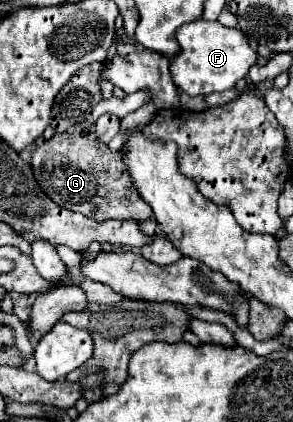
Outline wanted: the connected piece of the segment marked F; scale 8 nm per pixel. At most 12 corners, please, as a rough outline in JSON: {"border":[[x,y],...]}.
{"border":[[197,19],[177,31],[173,83],[235,87],[257,53],[239,29]]}

